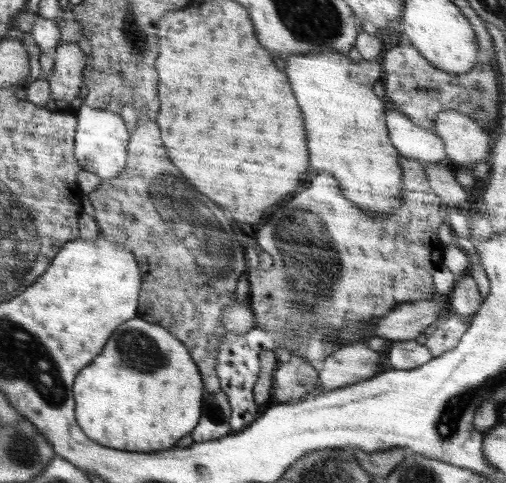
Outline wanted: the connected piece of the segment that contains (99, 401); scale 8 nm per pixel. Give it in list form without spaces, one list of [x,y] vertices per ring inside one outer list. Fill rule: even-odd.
[[[136,316],[121,323],[102,353],[78,372],[73,395],[77,424],[88,439],[120,451],[152,453],[176,447],[178,439],[196,429],[205,390],[186,346],[160,325]]]

